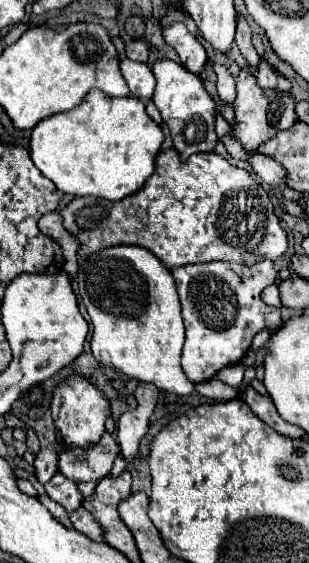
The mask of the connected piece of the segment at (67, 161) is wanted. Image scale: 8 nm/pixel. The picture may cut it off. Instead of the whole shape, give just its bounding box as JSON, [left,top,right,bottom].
[31,91,163,201]

